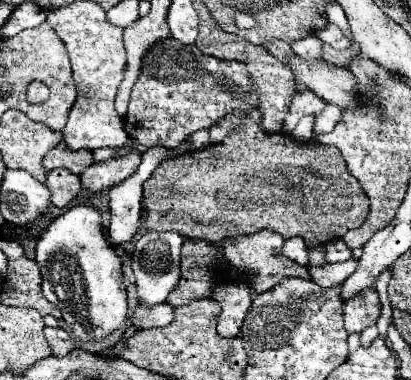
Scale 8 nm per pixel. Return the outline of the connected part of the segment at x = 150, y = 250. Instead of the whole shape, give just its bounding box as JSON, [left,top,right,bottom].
[132,230,184,306]

